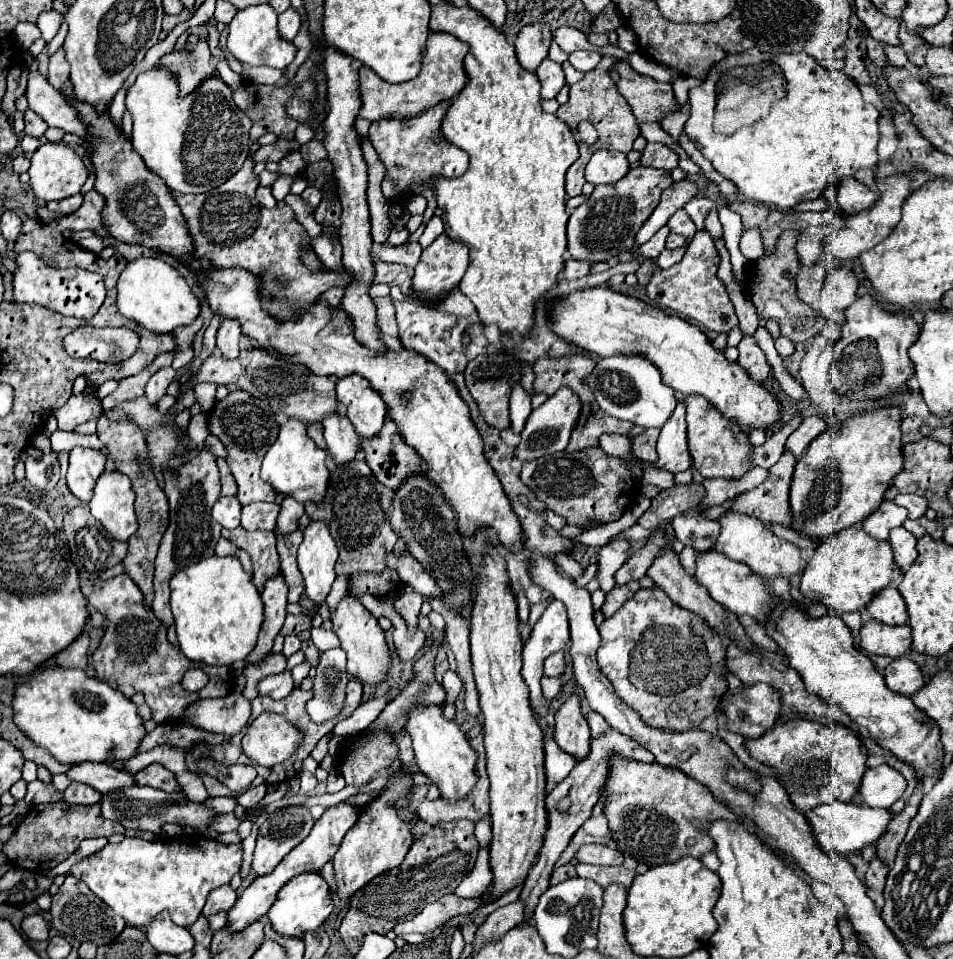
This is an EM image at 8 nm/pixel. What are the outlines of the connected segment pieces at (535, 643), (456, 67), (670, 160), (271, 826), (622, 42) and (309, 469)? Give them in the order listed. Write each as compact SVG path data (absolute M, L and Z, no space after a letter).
M551 601L551 605L545 609L545 613L541 615L541 619L537 621L537 625L533 627L531 631L531 637L529 641L525 643L523 647L523 669L521 669L521 675L523 675L523 681L525 685L529 687L529 697L531 697L531 709L535 711L537 717L545 717L549 713L549 705L551 701L545 699L543 691L541 691L541 677L543 677L543 661L565 649L565 645L569 643L569 623L567 623L567 609L561 601Z
M431 31L421 73L415 79L405 81L405 83L387 83L379 79L373 69L361 67L359 69L359 83L361 83L359 93L361 93L363 107L359 111L359 117L369 119L369 121L377 121L383 117L397 117L397 119L415 117L423 113L425 109L431 109L439 101L459 95L463 87L467 85L467 71L463 65L467 51L469 51L469 45L459 41L457 37L449 33L441 33L441 31Z
M647 143L639 163L645 167L657 167L657 169L669 169L671 171L679 165L679 155L663 143Z
M281 807L267 815L259 827L253 853L255 875L267 875L311 831L313 819L305 807Z
M621 25L617 29L617 35L619 35L619 39L617 39L619 49L623 49L625 53L635 53L637 51L637 37L635 37L633 31L629 31L627 25Z
M289 419L283 423L277 441L269 447L263 465L261 465L261 479L267 481L277 493L291 495L301 503L307 501L323 501L327 495L327 483L329 483L329 469L325 465L327 451L319 449L309 437L307 437L307 427L299 423L297 419Z

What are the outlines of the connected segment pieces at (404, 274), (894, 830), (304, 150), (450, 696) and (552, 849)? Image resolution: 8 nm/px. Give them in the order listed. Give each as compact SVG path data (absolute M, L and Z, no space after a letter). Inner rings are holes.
M377 261L375 263L375 281L373 283L385 283L385 285L397 285L405 295L413 295L409 285L411 285L411 277L413 277L413 269L405 267L405 265L397 265L397 263L383 263Z
M919 783L919 787L915 789L915 793L911 795L911 799L907 801L907 807L899 813L899 815L895 815L893 817L893 821L889 823L889 829L887 829L887 833L877 841L877 857L879 857L879 861L883 861L885 865L893 865L893 861L895 861L895 853L897 853L897 849L899 849L899 845L903 843L903 837L905 837L905 833L907 833L907 829L909 829L909 823L911 823L911 819L917 815L917 809L919 809L919 803L921 803L921 783Z
M313 139L313 141L305 143L305 145L301 145L299 153L303 155L303 159L305 159L307 163L321 161L321 159L325 159L325 157L327 157L327 151L325 151L323 143L321 143L321 141L317 141L317 139Z
M447 671L441 685L443 685L445 693L447 693L447 705L453 705L453 703L457 701L459 691L461 691L461 681L459 681L459 677L457 677L453 671Z
M611 729L609 733L605 733L603 737L591 741L591 753L577 763L575 771L569 773L569 777L565 781L561 781L549 795L547 795L547 813L549 813L549 829L545 833L545 843L541 847L541 853L539 853L539 861L535 863L535 867L529 871L525 883L523 883L523 891L521 891L521 901L525 903L525 921L523 923L531 923L531 917L533 917L533 909L537 907L537 901L541 897L543 891L547 891L549 887L549 877L551 877L551 871L561 855L561 851L567 847L571 835L589 819L591 815L591 809L593 805L599 801L599 789L605 785L605 779L607 779L607 759L609 755L613 753L621 753L623 757L631 757L635 761L641 761L641 763L655 763L655 757L649 753L649 749L643 749L643 745L639 745L637 741L631 741L631 737ZM567 797L571 801L569 809L567 811L559 811L557 809L557 803Z

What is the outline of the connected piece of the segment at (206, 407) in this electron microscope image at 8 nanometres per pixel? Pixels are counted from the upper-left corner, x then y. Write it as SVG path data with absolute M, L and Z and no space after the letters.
M197 383L193 387L197 401L201 403L203 411L211 411L215 405L215 385L213 383Z

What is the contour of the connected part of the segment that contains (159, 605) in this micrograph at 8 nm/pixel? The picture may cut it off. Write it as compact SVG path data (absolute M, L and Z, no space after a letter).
M203 447L197 457L193 457L187 465L179 469L179 479L173 481L173 475L165 473L165 495L169 499L169 527L159 545L159 553L155 559L155 599L153 613L163 625L173 623L173 613L169 609L169 579L183 567L193 565L205 557L215 555L215 545L219 541L221 525L211 521L211 505L219 497L219 469L215 463L215 455Z

